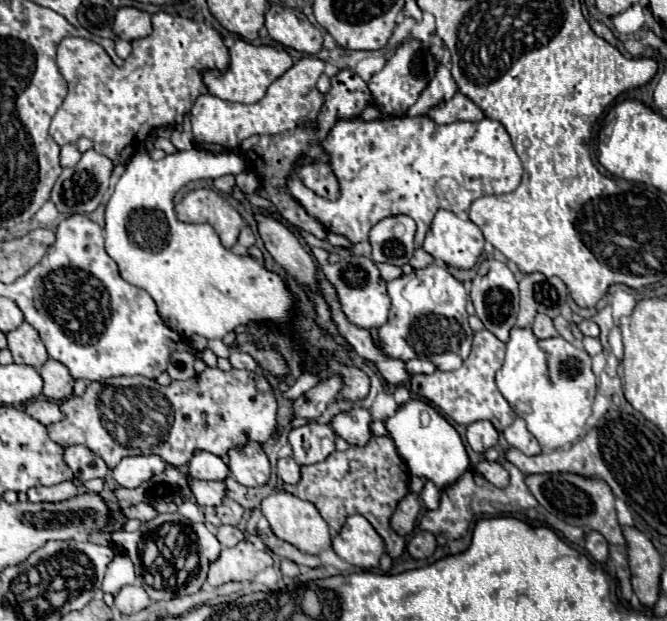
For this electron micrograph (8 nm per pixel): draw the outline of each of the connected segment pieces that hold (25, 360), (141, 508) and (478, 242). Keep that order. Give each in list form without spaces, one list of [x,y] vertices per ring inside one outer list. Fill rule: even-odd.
[[[26,321],[18,329],[6,333],[6,337],[14,363],[32,365],[34,369],[40,369],[46,363],[48,353],[44,349],[44,343],[40,341],[36,329],[32,329],[32,325],[28,325]]]
[[[140,503],[140,505],[136,505],[136,507],[132,507],[132,509],[128,509],[128,511],[122,511],[126,517],[130,517],[130,519],[140,519],[140,521],[152,521],[152,517],[156,517],[158,513],[152,509],[152,505],[148,505],[148,503]]]
[[[438,211],[422,249],[448,267],[472,269],[484,251],[484,235],[470,219]]]

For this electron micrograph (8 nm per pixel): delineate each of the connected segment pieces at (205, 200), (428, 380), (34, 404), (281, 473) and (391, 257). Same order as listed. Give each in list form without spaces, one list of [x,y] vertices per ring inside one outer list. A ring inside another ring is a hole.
[[[212,189],[190,191],[178,205],[176,217],[184,223],[208,223],[216,229],[222,245],[232,249],[244,225],[242,215]]]
[[[486,329],[478,331],[474,333],[472,351],[460,369],[436,371],[432,375],[412,375],[410,389],[422,399],[426,399],[428,403],[442,409],[458,425],[470,425],[474,421],[486,419],[496,427],[496,431],[504,431],[514,421],[514,411],[508,405],[508,401],[500,395],[500,391],[496,389],[496,381],[494,381],[496,371],[504,363],[504,349],[506,345],[496,335],[492,335]]]
[[[34,399],[24,407],[24,411],[44,425],[52,425],[52,423],[64,419],[64,413],[60,411],[60,405],[54,403],[54,401],[48,401],[48,399]]]
[[[292,457],[280,459],[276,473],[284,483],[298,483],[300,481],[300,465]]]
[[[396,215],[380,221],[370,231],[372,259],[396,267],[406,265],[414,253],[412,247],[414,233],[416,233],[416,223],[406,215]]]

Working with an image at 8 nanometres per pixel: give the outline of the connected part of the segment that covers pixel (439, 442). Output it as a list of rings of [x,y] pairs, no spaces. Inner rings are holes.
[[[410,399],[406,405],[398,409],[394,417],[388,417],[384,421],[392,441],[396,443],[398,453],[406,461],[408,469],[416,477],[430,479],[438,489],[444,489],[460,479],[462,473],[470,469],[470,459],[464,449],[464,443],[456,429],[440,415],[436,413],[428,403],[420,399]],[[428,425],[428,427],[422,427]]]

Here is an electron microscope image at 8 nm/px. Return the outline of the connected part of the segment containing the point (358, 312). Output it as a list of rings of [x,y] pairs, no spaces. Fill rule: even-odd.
[[[346,255],[338,263],[334,263],[334,265],[328,263],[320,271],[324,273],[324,277],[328,277],[328,281],[332,281],[332,287],[336,289],[336,297],[340,297],[340,307],[344,309],[344,315],[356,327],[372,329],[372,327],[380,327],[380,325],[384,325],[384,321],[388,321],[390,297],[386,293],[386,283],[382,281],[372,259]]]

